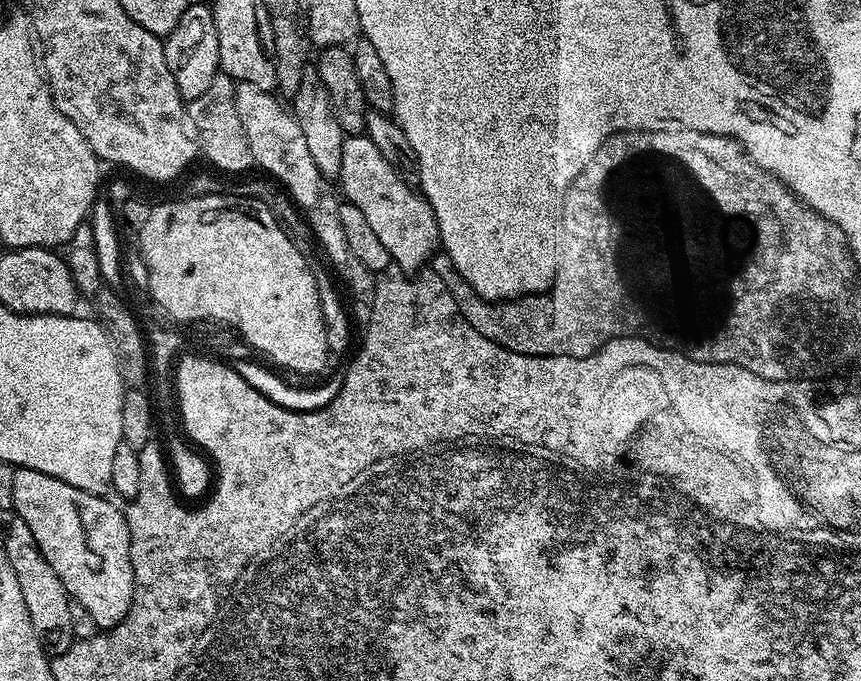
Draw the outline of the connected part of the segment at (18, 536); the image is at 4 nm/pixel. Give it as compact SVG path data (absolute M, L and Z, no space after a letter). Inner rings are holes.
M12 518L8 524L8 533L4 536L2 554L14 566L14 574L18 574L18 583L22 585L22 594L26 597L26 610L30 610L30 622L34 622L34 630L50 649L52 656L62 654L73 642L70 626L70 597L66 586L54 574L54 566L42 558L38 550L38 542L34 542L34 534L26 522Z

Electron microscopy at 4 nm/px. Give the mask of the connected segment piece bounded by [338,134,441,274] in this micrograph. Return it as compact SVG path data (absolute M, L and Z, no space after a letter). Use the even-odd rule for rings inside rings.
M365 134L345 135L342 142L342 170L338 177L343 199L362 210L375 236L386 246L391 263L405 274L416 274L441 247L438 222L434 210L396 167L382 156L371 138Z

